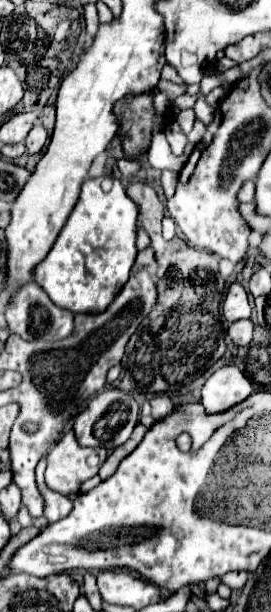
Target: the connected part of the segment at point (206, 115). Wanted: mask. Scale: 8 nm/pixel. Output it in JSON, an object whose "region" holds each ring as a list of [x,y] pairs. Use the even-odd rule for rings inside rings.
{"region":[[[200,94],[198,96],[198,100],[196,100],[196,104],[194,104],[194,114],[196,114],[196,118],[198,120],[202,120],[204,124],[208,124],[210,122],[210,118],[212,118],[212,112],[214,112],[214,108],[212,106],[208,106],[206,102],[204,102],[204,94]]]}

